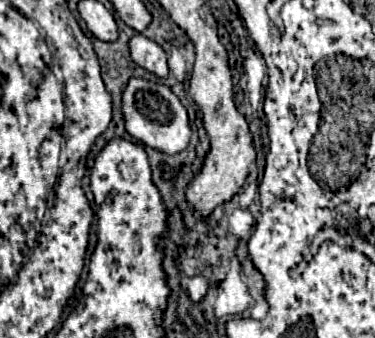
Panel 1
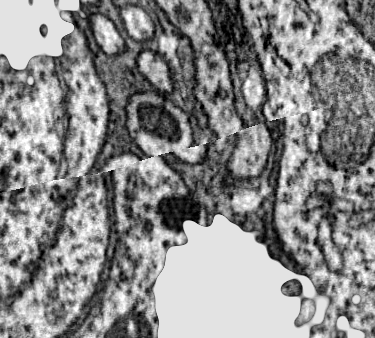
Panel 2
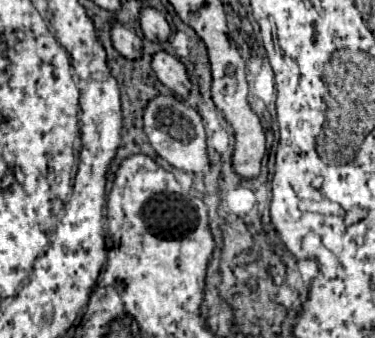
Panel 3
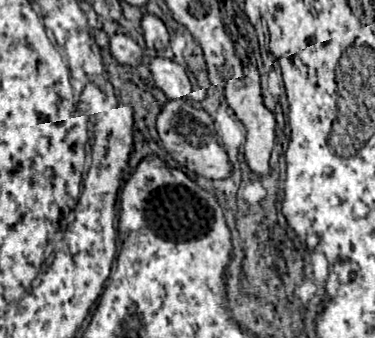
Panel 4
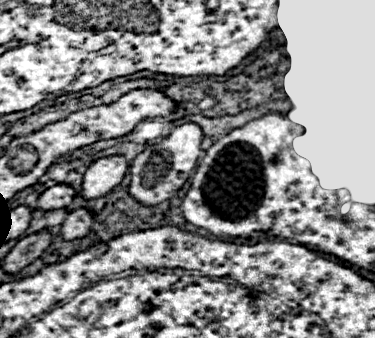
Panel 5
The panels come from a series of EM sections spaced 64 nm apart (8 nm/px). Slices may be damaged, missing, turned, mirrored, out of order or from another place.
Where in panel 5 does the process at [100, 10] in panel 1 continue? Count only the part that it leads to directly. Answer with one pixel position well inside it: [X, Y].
[80, 220]

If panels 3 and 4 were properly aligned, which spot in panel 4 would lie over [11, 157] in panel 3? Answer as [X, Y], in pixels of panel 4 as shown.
[18, 155]

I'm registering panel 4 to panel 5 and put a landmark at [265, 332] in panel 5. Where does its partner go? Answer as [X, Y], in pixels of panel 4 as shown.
[27, 234]

